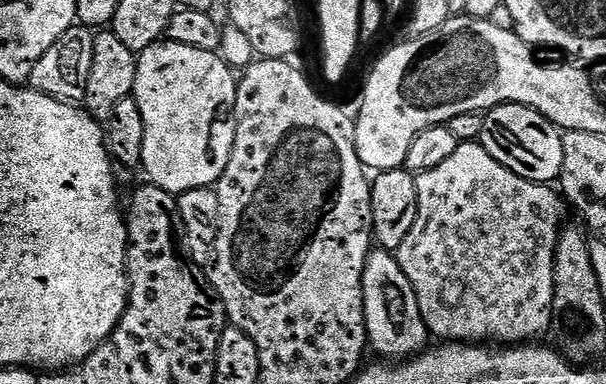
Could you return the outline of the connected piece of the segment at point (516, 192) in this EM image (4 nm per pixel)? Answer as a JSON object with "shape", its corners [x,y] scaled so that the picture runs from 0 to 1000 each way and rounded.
{"shape":[[[757,370],[752,398],[739,409],[739,419],[719,430],[719,440],[706,440],[688,458],[690,479],[690,542],[686,544],[686,576],[680,583],[680,607],[673,625],[673,646],[655,656],[657,685],[665,701],[673,732],[680,737],[686,763],[686,781],[693,794],[693,826],[700,826],[700,846],[711,875],[723,888],[744,893],[772,893],[795,898],[807,888],[815,898],[868,898],[876,888],[888,888],[899,862],[906,865],[911,852],[913,826],[913,695],[917,669],[921,612],[931,594],[927,576],[927,539],[931,518],[913,484],[899,477],[880,477],[865,461],[851,461],[818,409],[807,404],[794,370]]]}

